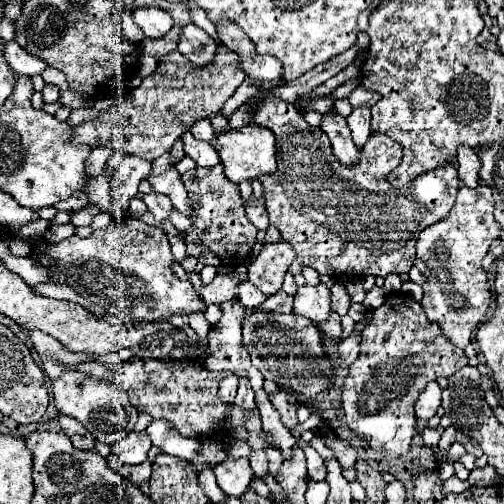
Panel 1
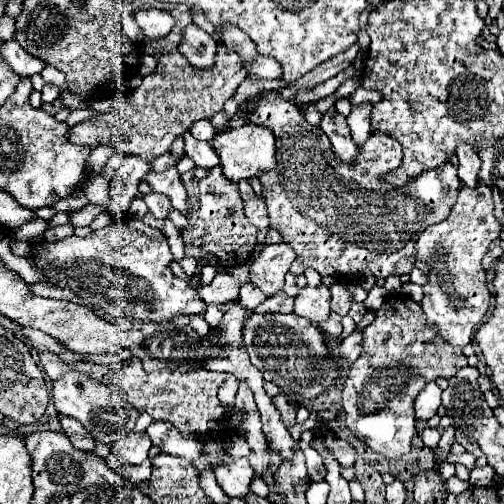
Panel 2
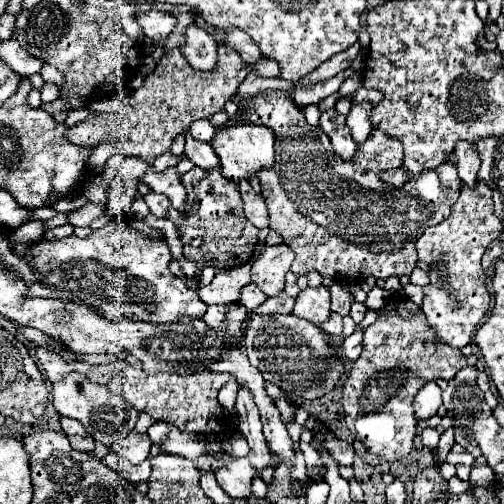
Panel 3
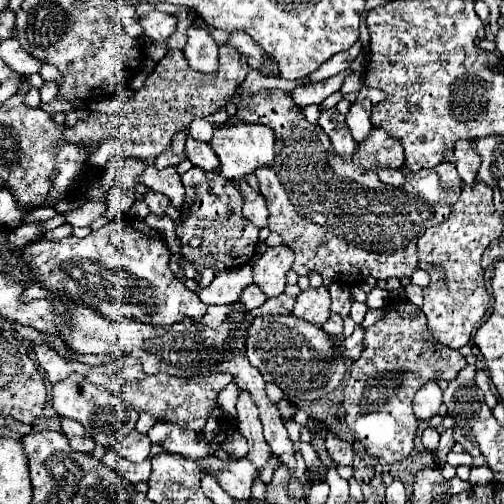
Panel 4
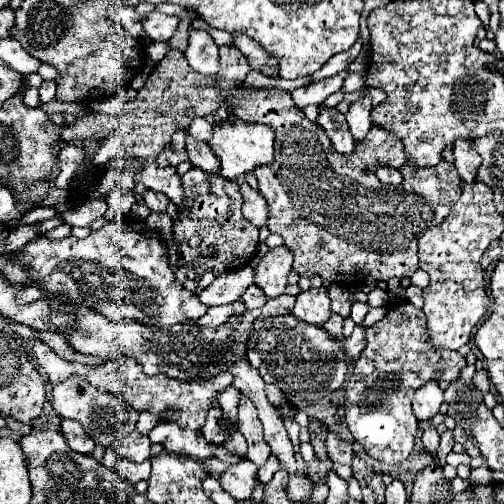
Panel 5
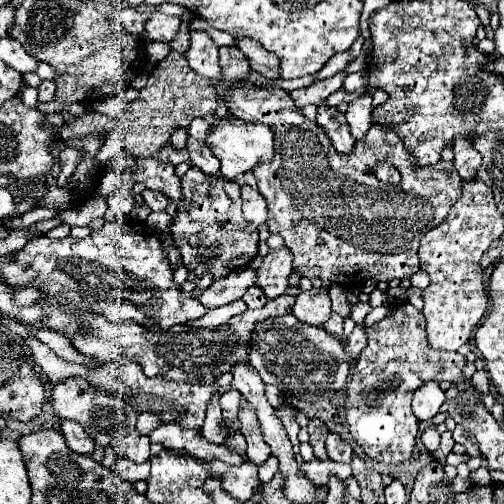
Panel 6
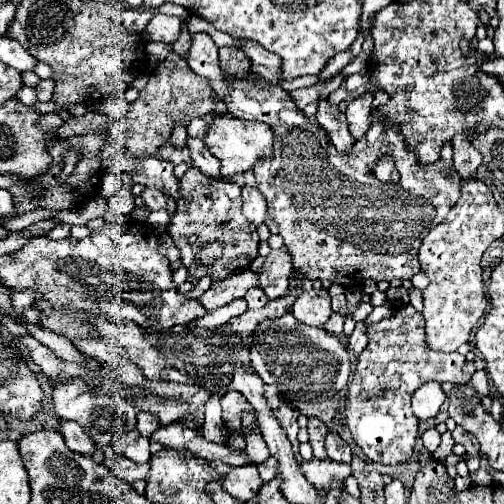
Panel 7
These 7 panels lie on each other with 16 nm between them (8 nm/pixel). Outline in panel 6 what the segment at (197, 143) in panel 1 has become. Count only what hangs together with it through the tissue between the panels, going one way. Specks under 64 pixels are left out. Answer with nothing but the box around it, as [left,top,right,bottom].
[186,138,220,176]

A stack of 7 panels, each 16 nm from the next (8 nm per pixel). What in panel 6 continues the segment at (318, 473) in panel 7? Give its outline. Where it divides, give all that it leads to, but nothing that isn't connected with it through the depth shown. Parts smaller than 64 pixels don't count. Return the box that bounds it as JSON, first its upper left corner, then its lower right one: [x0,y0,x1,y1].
[302,460,352,488]

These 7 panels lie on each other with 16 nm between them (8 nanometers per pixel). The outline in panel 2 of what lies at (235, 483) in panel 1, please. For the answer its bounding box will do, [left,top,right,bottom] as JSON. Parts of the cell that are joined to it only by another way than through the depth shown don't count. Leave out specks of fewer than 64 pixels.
[214,458,256,498]

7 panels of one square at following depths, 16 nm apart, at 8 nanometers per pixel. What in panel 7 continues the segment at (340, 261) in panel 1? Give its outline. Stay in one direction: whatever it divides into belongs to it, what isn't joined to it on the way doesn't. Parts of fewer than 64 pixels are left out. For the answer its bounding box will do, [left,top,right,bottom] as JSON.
[188,32,462,288]

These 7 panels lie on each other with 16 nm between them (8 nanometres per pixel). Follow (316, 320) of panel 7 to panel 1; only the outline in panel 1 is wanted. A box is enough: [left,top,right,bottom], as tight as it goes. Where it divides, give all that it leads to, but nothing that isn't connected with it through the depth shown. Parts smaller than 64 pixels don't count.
[294,284,330,324]

